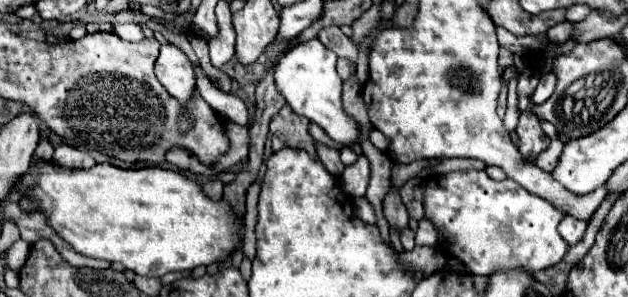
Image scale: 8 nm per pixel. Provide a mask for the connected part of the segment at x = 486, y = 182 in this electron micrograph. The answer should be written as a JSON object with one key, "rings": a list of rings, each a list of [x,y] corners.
{"rings":[[[454,171],[440,175],[436,179],[438,187],[426,187],[426,217],[434,221],[438,229],[438,247],[460,259],[472,275],[492,275],[508,269],[528,269],[532,273],[558,265],[566,251],[568,243],[558,233],[558,223],[564,213],[558,211],[550,201],[528,193],[524,187],[512,179],[494,181],[486,171]]]}

